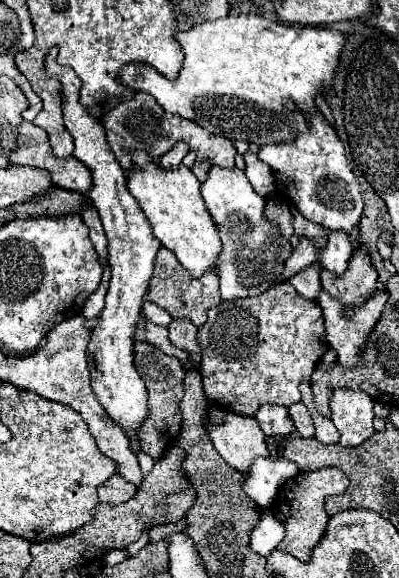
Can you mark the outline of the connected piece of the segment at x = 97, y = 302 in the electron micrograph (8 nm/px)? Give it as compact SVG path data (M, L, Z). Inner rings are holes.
M107 262L102 264L102 267L104 271L100 286L89 296L83 307L83 311L81 311L82 315L84 315L86 319L98 317L97 315L101 313L105 306L105 295L111 278L111 267Z

